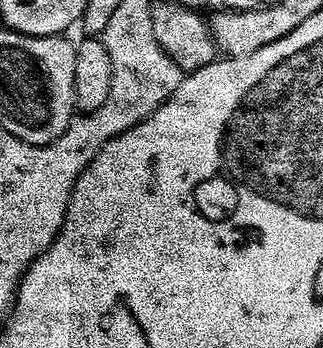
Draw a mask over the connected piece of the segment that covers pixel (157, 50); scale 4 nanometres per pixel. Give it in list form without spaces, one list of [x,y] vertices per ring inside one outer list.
[[[155,20],[123,21],[107,23],[100,33],[101,42],[114,65],[114,85],[110,89],[110,101],[116,99],[136,99],[136,120],[145,123],[157,106],[167,103],[181,88],[186,73],[165,53],[157,35]]]

